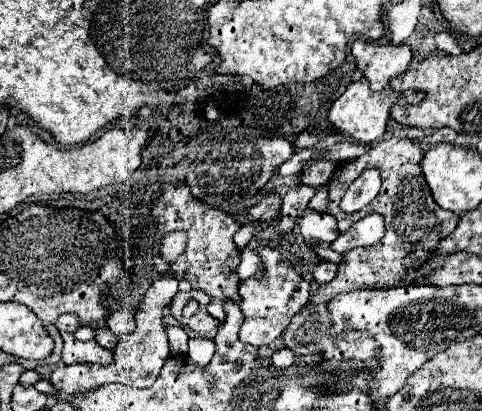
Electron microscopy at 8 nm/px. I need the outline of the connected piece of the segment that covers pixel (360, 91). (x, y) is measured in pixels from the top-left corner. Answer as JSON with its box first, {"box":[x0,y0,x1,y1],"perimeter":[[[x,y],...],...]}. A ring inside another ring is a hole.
{"box":[329,78,401,144],"perimeter":[[[363,78],[359,82],[353,82],[331,106],[329,110],[329,122],[339,130],[343,132],[345,136],[349,136],[351,140],[355,142],[363,142],[363,144],[371,144],[371,142],[377,142],[385,128],[387,128],[387,122],[389,122],[389,112],[395,104],[399,104],[399,98],[401,94],[387,88],[387,90],[381,90],[381,92],[373,92],[369,88],[369,82]]]}

